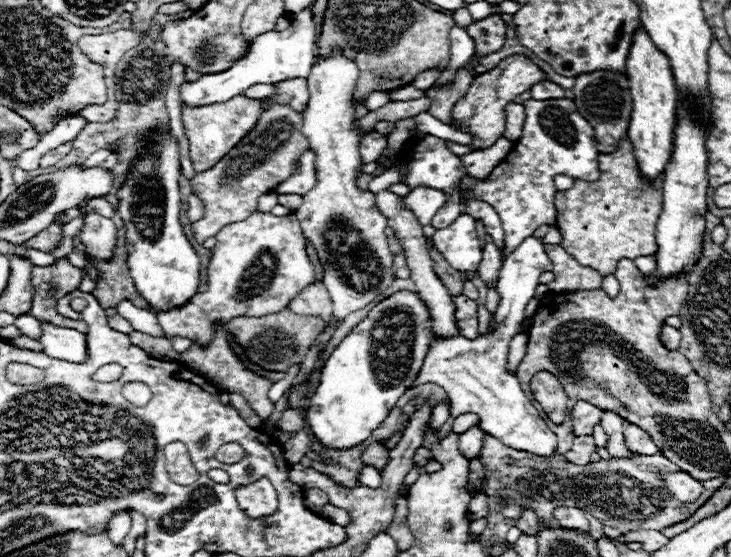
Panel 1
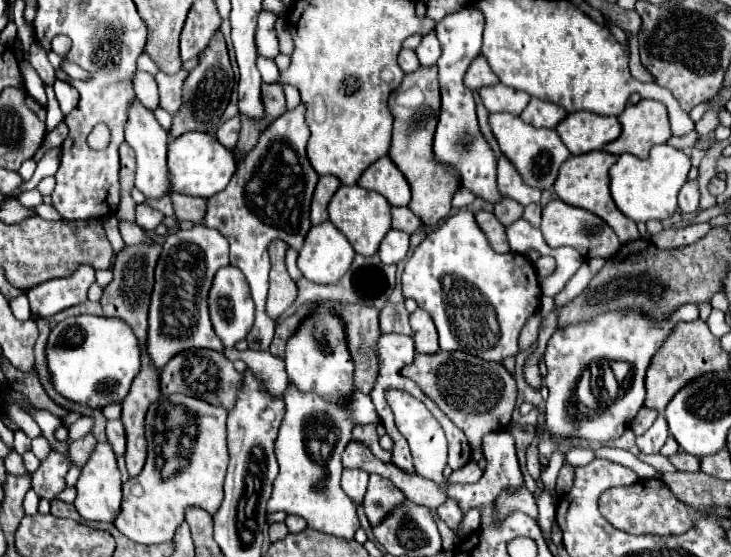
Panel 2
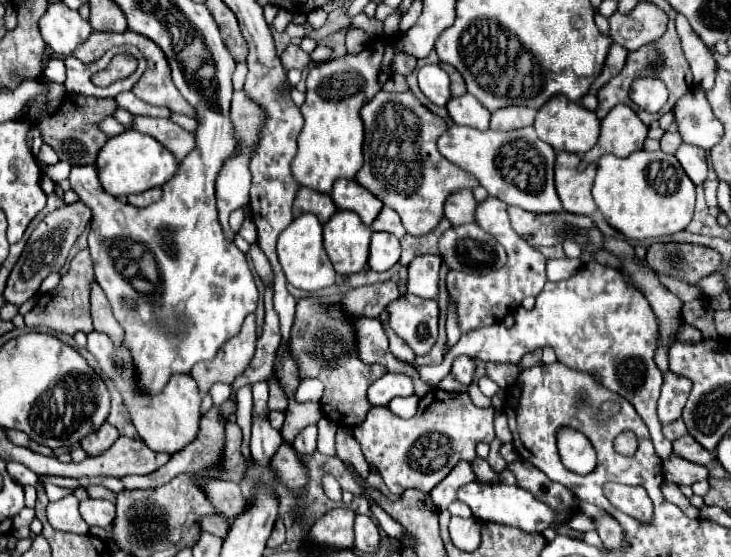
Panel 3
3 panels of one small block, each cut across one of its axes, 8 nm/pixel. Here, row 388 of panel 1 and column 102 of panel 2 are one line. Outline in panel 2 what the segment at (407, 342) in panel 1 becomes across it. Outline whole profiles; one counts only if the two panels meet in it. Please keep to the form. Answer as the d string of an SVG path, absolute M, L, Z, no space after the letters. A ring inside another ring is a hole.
M74 316L56 324L48 338L48 368L52 374L52 382L56 390L68 400L88 404L92 408L106 406L112 402L122 402L130 390L134 376L140 372L140 344L134 336L132 328L122 318L106 318L106 316Z

